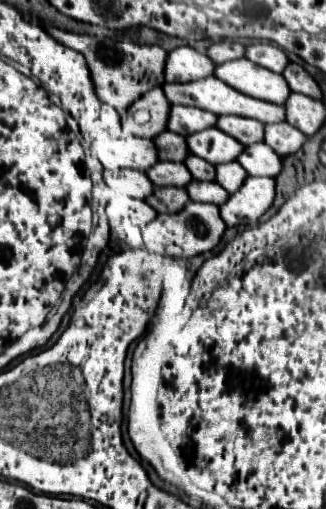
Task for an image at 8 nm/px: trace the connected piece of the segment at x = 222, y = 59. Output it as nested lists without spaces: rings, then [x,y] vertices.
[[[231,40],[217,42],[209,48],[209,58],[215,64],[225,64],[229,60],[237,60],[237,58],[243,58],[243,56],[245,56],[245,46],[239,44],[239,42],[231,42]]]

